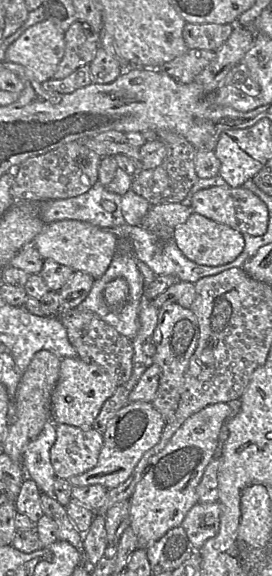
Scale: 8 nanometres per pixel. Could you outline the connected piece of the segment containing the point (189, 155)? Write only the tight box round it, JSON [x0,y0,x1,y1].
[131,129,199,205]

